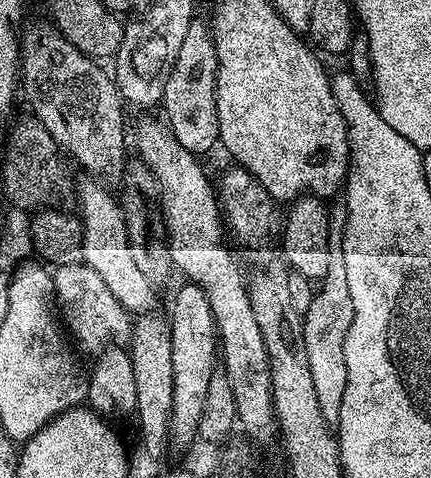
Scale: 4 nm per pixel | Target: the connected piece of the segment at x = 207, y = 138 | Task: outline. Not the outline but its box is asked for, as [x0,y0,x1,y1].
[160,22,221,154]

